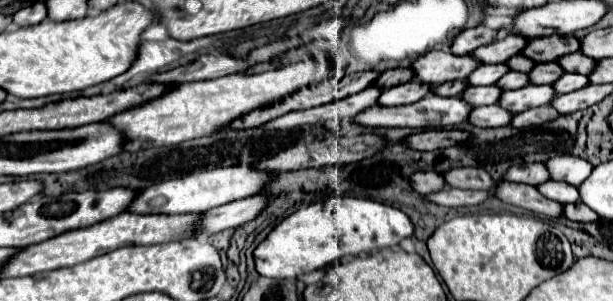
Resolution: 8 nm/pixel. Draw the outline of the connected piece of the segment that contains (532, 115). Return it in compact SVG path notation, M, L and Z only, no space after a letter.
M541 106L541 108L529 108L521 114L517 114L511 122L511 126L515 128L525 128L525 126L541 126L549 120L555 120L557 116L561 116L557 110L553 110L551 106Z

